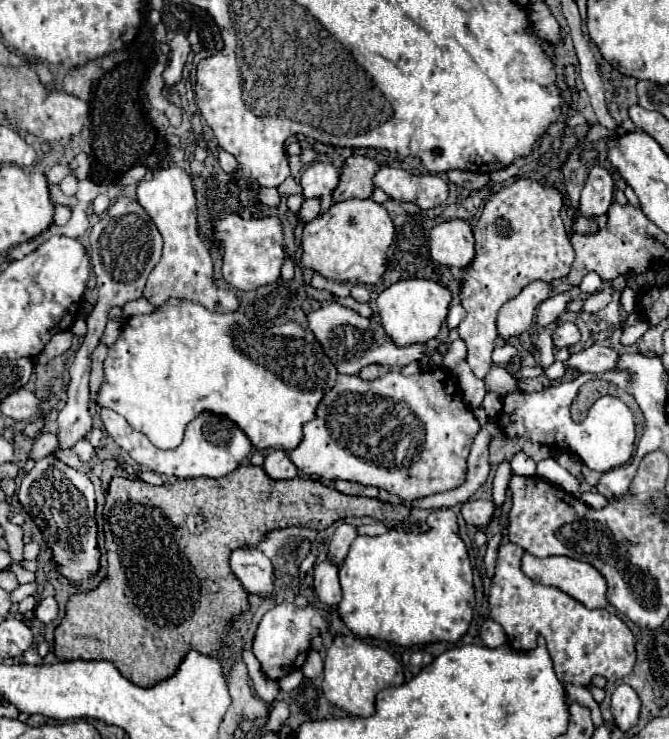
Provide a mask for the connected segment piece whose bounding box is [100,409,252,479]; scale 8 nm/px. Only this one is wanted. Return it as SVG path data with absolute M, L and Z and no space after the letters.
M102 409L100 411L100 421L106 429L106 433L124 449L128 451L128 455L144 469L150 469L154 473L166 475L166 477L224 477L228 473L232 473L234 469L238 469L240 461L252 451L252 443L250 439L238 429L238 425L234 425L230 419L220 417L220 415L212 415L212 413L202 413L198 415L186 429L184 441L180 447L172 449L172 451L162 451L156 449L142 433L134 431L124 417L120 417L118 413L110 411L110 409Z

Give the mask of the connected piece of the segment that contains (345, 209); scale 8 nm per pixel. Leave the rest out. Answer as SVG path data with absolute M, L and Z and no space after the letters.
M346 199L304 225L302 267L326 279L342 283L374 285L384 275L386 251L394 239L394 225L388 211L372 199Z

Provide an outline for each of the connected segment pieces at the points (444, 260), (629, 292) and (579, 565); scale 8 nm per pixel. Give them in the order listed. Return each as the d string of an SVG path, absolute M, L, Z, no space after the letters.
M454 219L432 227L430 257L442 265L468 267L474 257L474 237L466 221Z
M626 287L620 296L620 303L628 313L636 312L638 307L636 303L637 293L629 287Z
M524 553L524 557L522 557L522 571L532 581L538 581L542 585L550 585L550 587L562 589L564 593L568 593L570 597L574 597L576 601L580 601L588 609L604 609L608 605L608 599L606 599L606 589L608 589L606 579L590 563L582 563L582 561L576 561L576 559L570 559L570 557L538 559L534 555Z

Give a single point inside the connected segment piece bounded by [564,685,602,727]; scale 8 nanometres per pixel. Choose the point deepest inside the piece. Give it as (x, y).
(581, 694)

